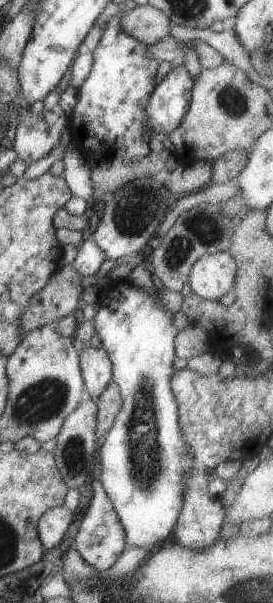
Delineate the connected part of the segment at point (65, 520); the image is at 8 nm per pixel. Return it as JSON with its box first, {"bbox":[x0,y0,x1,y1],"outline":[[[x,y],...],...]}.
{"bbox":[37,505,73,552],"outline":[[[64,505],[48,510],[37,523],[37,534],[46,552],[57,547],[73,522],[73,513]]]}

